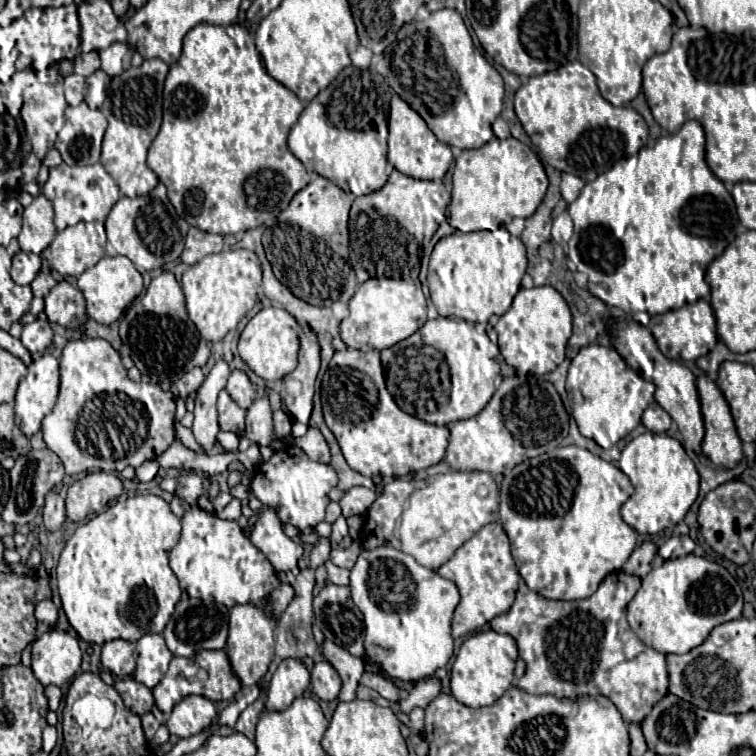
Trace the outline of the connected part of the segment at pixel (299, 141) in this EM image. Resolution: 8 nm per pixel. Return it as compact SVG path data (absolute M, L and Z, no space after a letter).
M346 67L324 91L320 91L302 111L296 125L288 135L288 147L298 157L306 169L330 179L334 185L348 189L354 195L368 195L378 191L386 181L386 153L388 145L378 139L374 121L368 117L362 95L364 71L358 67Z

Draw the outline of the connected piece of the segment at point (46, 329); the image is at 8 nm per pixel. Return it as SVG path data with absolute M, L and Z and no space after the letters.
M34 319L32 323L24 325L20 339L30 353L42 353L52 343L52 329L48 321Z

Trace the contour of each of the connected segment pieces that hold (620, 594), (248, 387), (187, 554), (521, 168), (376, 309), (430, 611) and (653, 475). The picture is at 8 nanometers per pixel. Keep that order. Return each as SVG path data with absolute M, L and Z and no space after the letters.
M614 571L600 583L592 597L582 601L554 601L530 591L526 583L520 581L516 601L510 611L490 621L490 627L496 633L506 633L516 639L520 657L526 661L526 673L518 679L516 687L528 691L530 695L556 695L568 699L578 699L582 695L604 695L618 707L626 723L640 725L650 715L652 707L668 693L668 671L666 657L656 649L646 647L628 625L626 607L638 589L638 577Z
M234 369L230 379L228 379L228 385L226 385L226 391L230 393L230 397L242 407L242 409L248 409L256 397L256 391L254 391L254 385L250 381L250 377L240 371L240 369Z
M188 471L178 475L176 483L176 497L188 503L188 511L182 517L180 541L170 551L170 567L176 573L180 587L188 591L190 597L212 597L216 603L222 603L228 609L244 603L268 609L272 591L280 585L268 559L250 543L236 521L218 519L216 515L198 507L198 497L204 495L204 477Z
M490 139L480 149L462 151L456 159L452 173L452 201L450 201L450 225L458 231L494 231L498 225L506 225L514 217L530 217L542 203L548 191L548 177L538 155L522 141Z
M373 277L364 281L350 299L350 315L340 323L342 341L350 349L366 351L368 345L376 351L388 349L398 341L408 339L426 323L428 303L420 284L413 279Z
M376 547L372 551L362 549L356 565L350 573L352 601L364 613L366 627L366 659L380 665L392 679L418 681L422 677L434 675L436 669L446 667L454 653L454 641L450 635L450 621L460 603L460 593L456 583L440 577L436 571L422 567L412 559L412 555L398 551L394 547Z
M646 431L624 449L618 467L634 485L634 495L622 505L622 519L640 535L656 535L676 527L698 497L698 471L678 439L666 433Z

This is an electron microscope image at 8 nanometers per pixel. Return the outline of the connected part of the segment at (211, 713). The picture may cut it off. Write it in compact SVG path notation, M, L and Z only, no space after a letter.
M188 695L174 707L166 725L172 735L182 739L182 737L192 737L202 733L212 725L216 717L218 711L214 701L204 699L202 695Z

